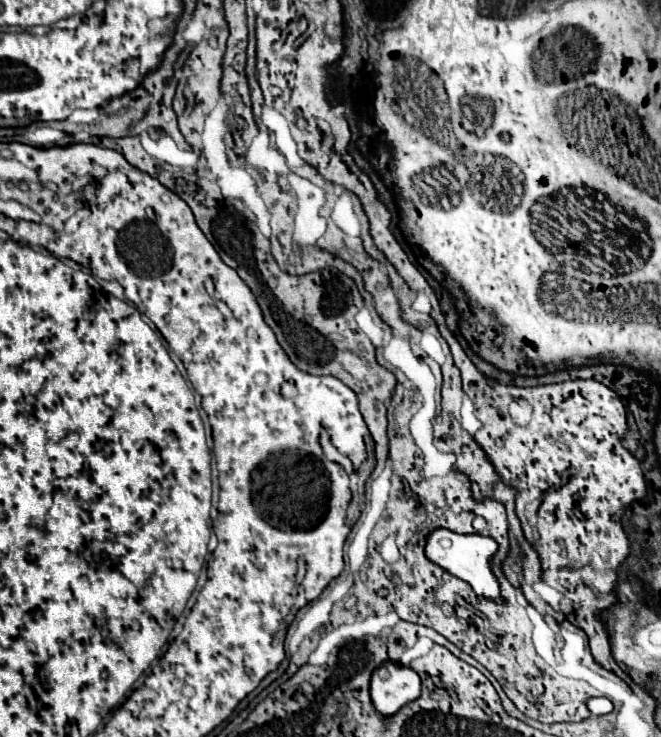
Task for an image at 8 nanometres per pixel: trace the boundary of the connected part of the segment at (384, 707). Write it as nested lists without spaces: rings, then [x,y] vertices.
[[[384,661],[372,673],[370,695],[380,715],[394,715],[398,707],[420,697],[420,677],[410,667]]]

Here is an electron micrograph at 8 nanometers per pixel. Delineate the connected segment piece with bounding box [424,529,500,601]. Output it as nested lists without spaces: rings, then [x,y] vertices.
[[[434,529],[426,537],[424,553],[426,553],[426,557],[432,563],[440,565],[442,569],[446,569],[448,573],[452,573],[454,577],[464,579],[466,583],[470,583],[472,589],[478,595],[484,595],[484,597],[494,599],[494,601],[500,601],[498,581],[496,581],[496,577],[492,575],[492,571],[488,567],[488,559],[492,557],[492,553],[496,553],[496,549],[498,549],[498,545],[490,537],[482,537],[482,535],[460,535],[460,533],[448,531],[448,529]]]

